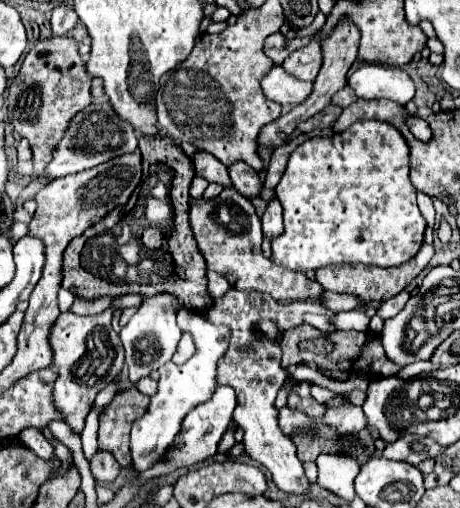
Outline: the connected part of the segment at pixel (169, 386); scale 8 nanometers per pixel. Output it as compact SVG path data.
M182 308L178 312L178 326L180 326L182 332L192 334L194 344L196 344L196 354L188 362L184 362L180 366L174 364L174 362L166 362L158 370L160 372L158 392L152 396L148 412L142 418L138 418L134 422L134 426L132 426L130 444L132 444L134 472L144 472L156 460L160 460L160 456L166 454L168 446L172 444L172 440L180 432L184 416L196 404L200 404L200 402L208 400L208 396L212 396L212 392L216 388L216 364L218 364L220 356L224 356L224 352L228 350L228 340L230 340L228 328L208 324L208 320L202 320L202 316L198 312Z

